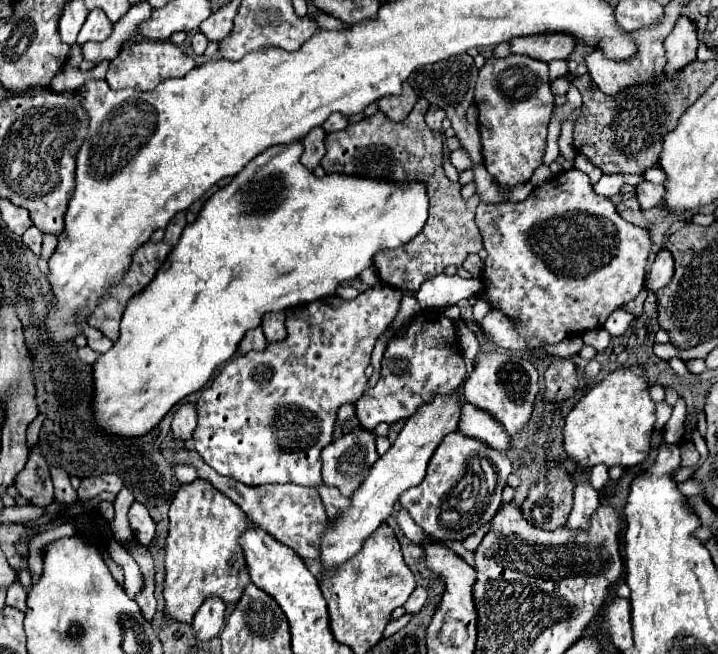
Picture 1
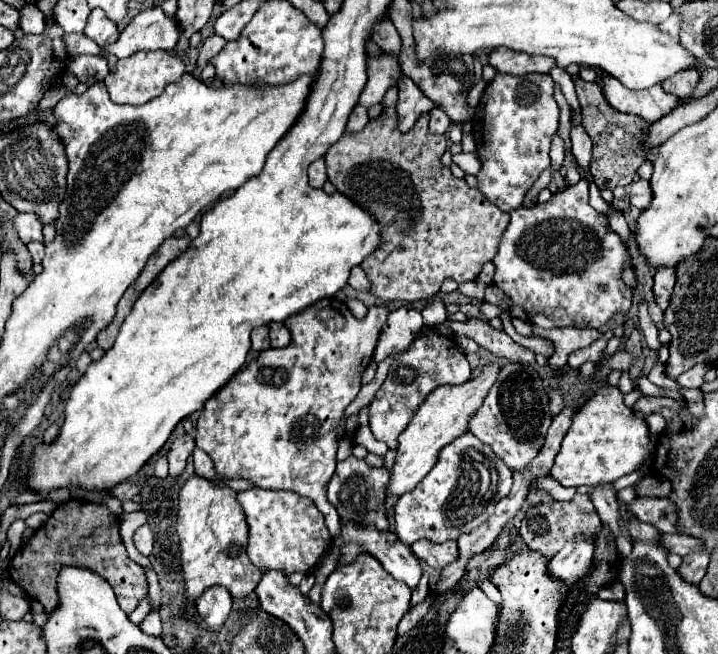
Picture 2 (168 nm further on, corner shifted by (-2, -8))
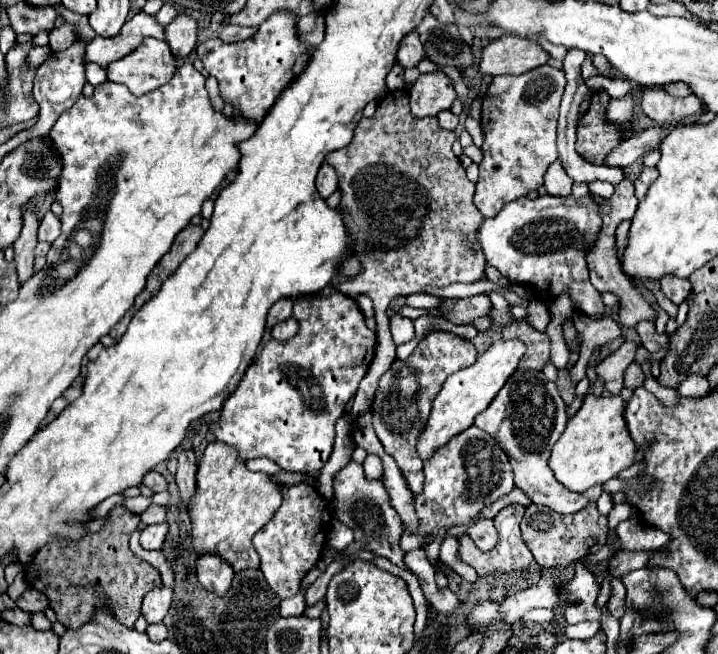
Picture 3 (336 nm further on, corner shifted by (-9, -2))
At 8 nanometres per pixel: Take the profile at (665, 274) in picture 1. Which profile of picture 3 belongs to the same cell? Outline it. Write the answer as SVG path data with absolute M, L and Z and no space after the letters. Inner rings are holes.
M664 275L660 279L660 285L662 285L662 293L674 305L680 305L688 297L688 293L690 293L690 281L688 279L678 279L676 275Z

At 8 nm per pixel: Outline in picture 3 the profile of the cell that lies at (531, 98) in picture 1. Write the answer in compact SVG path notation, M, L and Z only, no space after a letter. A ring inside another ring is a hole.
M542 65L522 75L500 75L482 97L482 131L484 159L476 183L474 203L484 217L502 211L510 201L528 195L544 183L544 173L558 159L556 129L558 107L564 93L564 73L550 65Z

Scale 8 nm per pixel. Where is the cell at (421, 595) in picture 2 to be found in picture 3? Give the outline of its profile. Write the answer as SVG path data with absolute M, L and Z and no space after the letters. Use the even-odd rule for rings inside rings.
M438 529L436 532L436 538L431 542L432 544L429 544L426 546L426 555L428 560L434 564L439 559L439 552L440 552L440 546L444 540L444 537L446 535L446 532L448 529Z

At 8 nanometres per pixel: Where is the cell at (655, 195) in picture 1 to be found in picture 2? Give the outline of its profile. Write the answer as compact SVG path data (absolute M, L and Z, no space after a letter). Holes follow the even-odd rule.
M639 179L639 181L635 181L633 185L629 185L629 201L631 201L631 205L635 205L637 209L643 211L645 205L649 205L651 197L653 197L653 193L651 193L649 181Z

